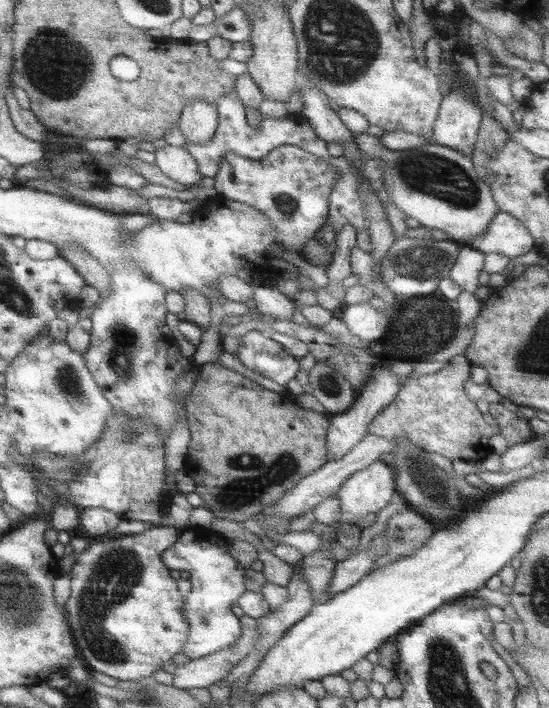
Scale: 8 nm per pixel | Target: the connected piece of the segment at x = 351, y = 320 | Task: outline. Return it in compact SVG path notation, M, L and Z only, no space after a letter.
M368 302L355 305L347 305L343 311L342 321L363 345L380 342L385 336L389 318L384 312L375 310Z

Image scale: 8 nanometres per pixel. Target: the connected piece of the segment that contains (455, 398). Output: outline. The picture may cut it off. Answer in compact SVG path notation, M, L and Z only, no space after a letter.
M458 355L452 359L449 366L445 366L443 370L439 370L435 374L411 377L403 385L400 394L397 396L397 400L395 400L396 402L393 402L393 404L384 409L371 422L371 425L368 426L369 433L387 439L409 437L417 446L421 446L421 448L425 448L429 452L436 452L451 461L457 459L477 461L487 456L487 454L493 453L493 448L488 446L491 444L491 436L496 434L495 430L493 430L493 426L490 428L489 424L487 424L485 414L479 412L477 402L469 398L465 390L465 383L470 379L473 365L466 355Z

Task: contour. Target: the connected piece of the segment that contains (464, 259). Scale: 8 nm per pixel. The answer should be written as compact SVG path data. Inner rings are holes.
M465 244L459 248L459 258L455 262L450 278L466 292L475 294L479 290L480 275L485 271L486 252L475 250Z

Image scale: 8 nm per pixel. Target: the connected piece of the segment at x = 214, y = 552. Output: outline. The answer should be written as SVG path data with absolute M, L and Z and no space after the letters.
M182 532L175 546L164 553L164 564L170 569L184 570L190 574L192 583L191 594L186 598L185 618L191 626L189 641L185 643L183 653L189 659L203 658L209 654L219 652L233 644L243 634L241 618L235 616L231 606L247 592L245 586L245 569L230 552L230 541L221 538L219 542L205 539L199 532Z

